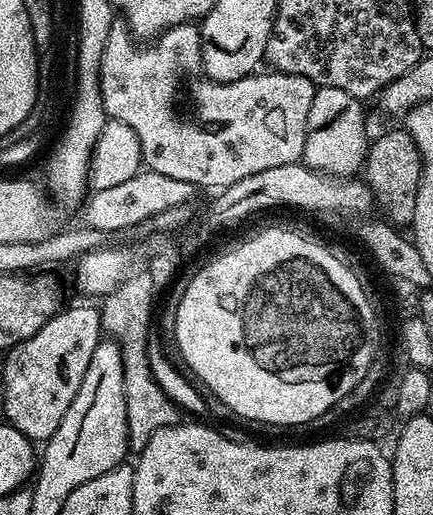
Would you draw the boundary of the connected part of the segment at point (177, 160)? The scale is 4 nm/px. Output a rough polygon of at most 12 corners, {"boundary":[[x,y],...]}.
{"boundary":[[115,20],[103,110],[200,190],[302,158],[316,85],[203,72],[199,25]]}

